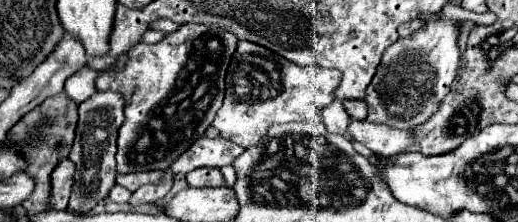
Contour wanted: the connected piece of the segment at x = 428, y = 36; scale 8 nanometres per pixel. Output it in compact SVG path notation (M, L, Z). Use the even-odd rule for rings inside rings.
M429 21L411 37L397 39L383 55L383 61L367 87L365 101L369 105L367 121L385 123L389 127L413 129L427 121L441 105L457 73L461 59L457 47L459 29L455 21Z

